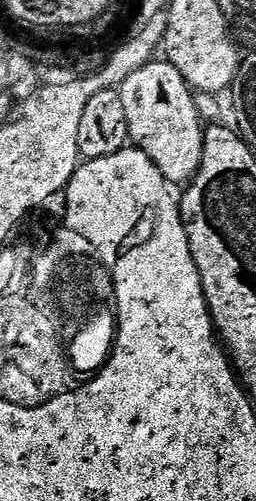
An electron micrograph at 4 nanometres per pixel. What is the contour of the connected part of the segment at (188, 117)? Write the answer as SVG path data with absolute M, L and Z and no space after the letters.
M153 60L144 65L137 65L137 70L132 70L128 75L123 75L118 89L122 96L122 105L126 112L126 124L128 125L128 137L134 143L135 149L146 152L150 160L162 172L162 176L169 184L176 182L191 183L200 171L202 160L202 148L204 147L205 127L202 125L195 107L195 93L188 85L182 72L165 60Z

